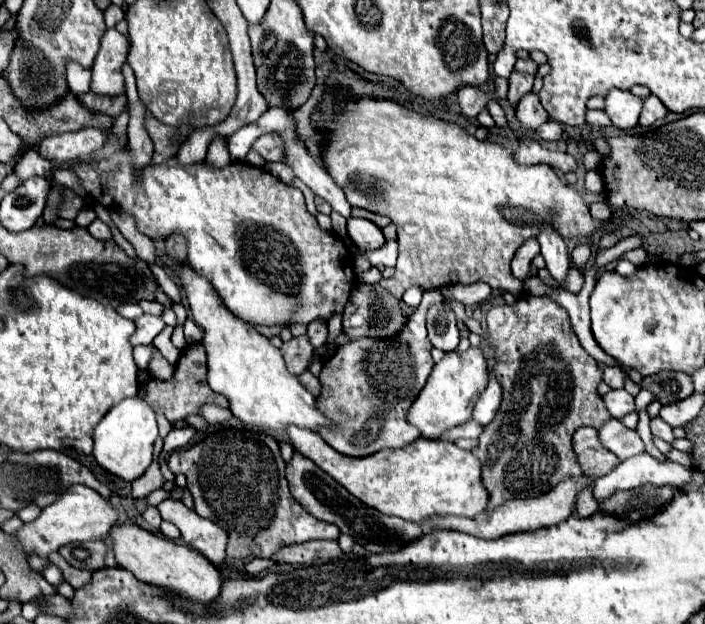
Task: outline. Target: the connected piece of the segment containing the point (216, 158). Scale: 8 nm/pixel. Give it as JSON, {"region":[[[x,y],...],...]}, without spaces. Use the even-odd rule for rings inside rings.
{"region":[[[217,135],[209,144],[205,162],[220,168],[230,162],[230,155],[224,137]]]}

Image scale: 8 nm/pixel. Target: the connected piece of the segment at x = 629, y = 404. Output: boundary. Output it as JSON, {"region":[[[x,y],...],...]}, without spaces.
{"region":[[[611,390],[609,394],[603,396],[603,400],[605,400],[613,418],[623,418],[625,414],[635,410],[633,396],[627,390]]]}

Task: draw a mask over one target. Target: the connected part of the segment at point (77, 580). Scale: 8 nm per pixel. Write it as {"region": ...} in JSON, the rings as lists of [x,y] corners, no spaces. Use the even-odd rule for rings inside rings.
{"region":[[[59,552],[49,554],[49,562],[51,562],[51,564],[55,564],[55,566],[61,570],[63,578],[65,578],[73,588],[81,588],[81,586],[85,586],[85,584],[89,582],[89,578],[91,578],[91,572],[73,568],[69,562],[65,562],[65,560],[61,558],[61,554],[59,554]]]}

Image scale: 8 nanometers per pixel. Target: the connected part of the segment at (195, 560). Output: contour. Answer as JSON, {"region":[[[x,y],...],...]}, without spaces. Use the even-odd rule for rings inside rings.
{"region":[[[115,524],[109,530],[109,540],[115,550],[115,560],[121,568],[129,570],[135,578],[149,582],[149,584],[159,584],[177,590],[179,594],[187,594],[189,598],[197,602],[209,602],[219,594],[219,588],[223,584],[223,578],[219,570],[199,552],[175,544],[173,540],[159,538],[147,530],[143,530],[137,524]]]}

